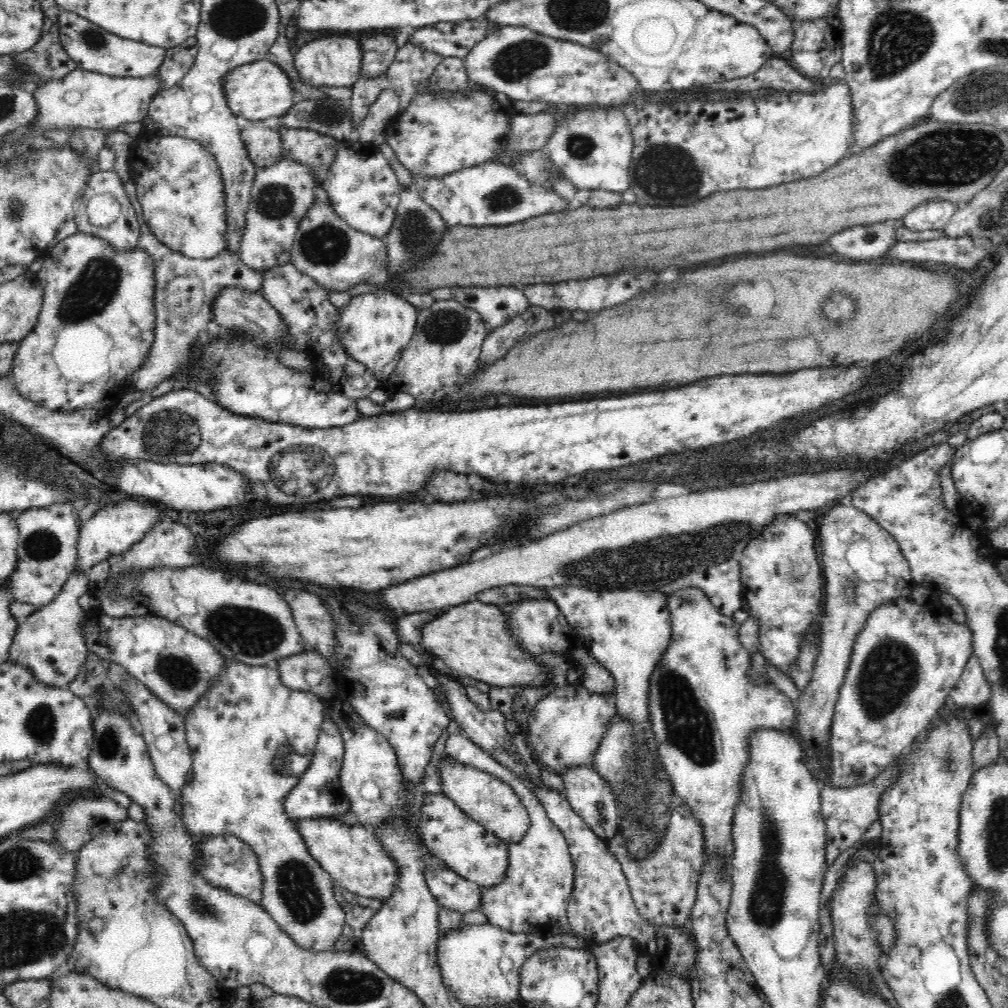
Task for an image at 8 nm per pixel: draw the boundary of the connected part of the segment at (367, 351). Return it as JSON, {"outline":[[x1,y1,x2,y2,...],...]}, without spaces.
{"outline":[[370,292,356,296,346,308,340,308,338,332,342,347,348,355,358,361,380,381,388,381,393,374,404,349,409,345,415,332,418,309,398,292]]}

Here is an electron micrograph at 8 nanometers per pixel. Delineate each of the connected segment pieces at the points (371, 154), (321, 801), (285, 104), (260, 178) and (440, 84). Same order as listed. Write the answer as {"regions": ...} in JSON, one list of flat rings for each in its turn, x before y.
{"regions":[[[355,138,340,142,330,172,321,186,326,190,336,216,354,230,374,238,384,238,390,232,402,187,376,144,368,145]],[[327,705,324,708,324,722,320,730,319,740,316,750,308,768,296,780,296,786,284,797,285,813,294,820,330,817,338,818,351,810,348,797,342,791,340,786,339,774,343,763,344,741,342,741,341,730,335,726,328,710]],[[268,59,234,68,224,75,223,89,234,116,243,116,250,122,285,115,294,106,292,98,295,95,292,93,290,78,275,62]],[[280,156,280,160,268,168,256,170,239,251,242,262,248,268,266,271,289,263,300,222,316,201,316,186,312,169,307,164,288,160,286,156]],[[446,56,436,67,436,70,429,76,427,90,439,92,439,94,460,94,470,88,474,89,469,82,465,61,457,56]]]}

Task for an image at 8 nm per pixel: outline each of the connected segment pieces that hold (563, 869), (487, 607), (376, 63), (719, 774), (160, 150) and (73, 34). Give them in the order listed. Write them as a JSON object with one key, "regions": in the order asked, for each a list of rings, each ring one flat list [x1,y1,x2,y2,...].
{"regions":[[[456,731,449,736,445,753,458,762,472,765,508,783,524,803,531,820,524,838,508,847,509,861,505,879,499,885,481,887,479,910,487,916,487,922,514,934,532,933,540,937,575,934,568,923,566,903,574,888,574,865,563,832,550,820,543,804,510,769,502,767,491,754,469,740,464,733]],[[476,600,445,607,432,622,423,625,420,644,425,652,440,659,450,670,464,672,491,686,540,686,546,681,548,669,519,647,509,633,508,619,501,606]],[[382,32,371,34,362,39,362,64,359,78,372,80,384,74,401,45,400,34,395,32]],[[689,583,688,586,667,592,668,611,670,612,672,640,659,665,652,671,649,678,649,711,651,720,651,729,656,736,657,752,661,763,665,766,667,774,672,781,675,794,680,802,686,803,694,815,700,821,700,827,704,831,704,856,705,858,722,858,724,870,732,872,732,855,734,852,732,823,734,820,734,811,739,802,741,791,741,781,743,768,748,764,747,746,749,734,757,728,764,727,774,730,784,730,786,727,793,726,796,720,796,704,775,685,774,682,768,684,755,684,751,669,751,653,740,644,738,631,740,624,737,624,733,617,720,614,704,594,704,591,695,583]],[[158,136,146,142,146,148,132,152,132,180,135,182,137,199,152,234,173,252,188,258,209,259,226,251,227,214,225,186,220,165,214,155,200,141,184,136]],[[62,10,60,14,54,16,54,21,60,27,61,44,77,68,122,78,144,78,159,74,166,49,111,34,74,12]]]}

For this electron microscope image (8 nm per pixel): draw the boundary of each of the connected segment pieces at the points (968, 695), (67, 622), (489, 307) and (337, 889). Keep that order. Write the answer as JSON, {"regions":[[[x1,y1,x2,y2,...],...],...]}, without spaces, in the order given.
{"regions":[[[972,654,964,666,962,676,950,691,949,702,958,707,988,705,990,696,992,687,988,686,979,658]],[[75,569,60,594,54,600,32,613,21,625,15,624,16,632,12,640,7,661,25,666,35,675,35,679,46,686,61,688,76,678,88,656,84,639,84,620,87,612,80,606,79,598,88,587,88,572]],[[452,286,428,292,435,300,454,299,480,313,488,330,506,324,531,304,520,288,509,286]],[[336,884,333,891,335,899,345,910,345,923,354,930,354,938,361,937,366,923,380,910,383,902,354,894]]]}

